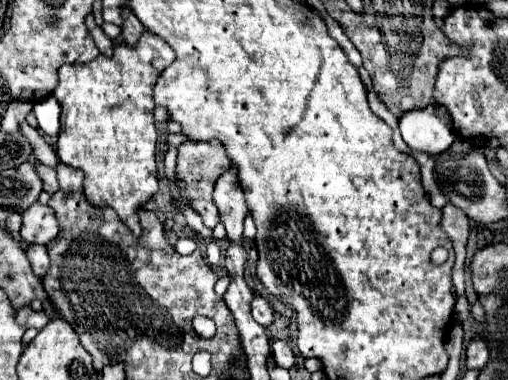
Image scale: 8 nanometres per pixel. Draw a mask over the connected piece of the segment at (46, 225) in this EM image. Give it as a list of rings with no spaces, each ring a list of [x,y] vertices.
[[[36,201],[30,209],[22,213],[22,219],[24,223],[20,229],[20,237],[26,243],[46,245],[58,235],[58,221],[54,211],[48,205],[42,205]]]

